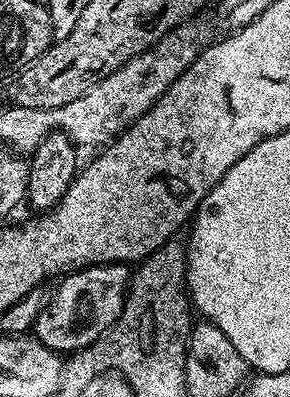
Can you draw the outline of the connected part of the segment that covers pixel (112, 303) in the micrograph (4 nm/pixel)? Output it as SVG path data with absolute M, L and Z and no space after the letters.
M122 263L87 265L84 269L65 274L57 282L59 285L47 299L46 306L39 311L32 329L33 336L59 355L77 353L88 347L103 337L121 315L131 276L131 270Z

